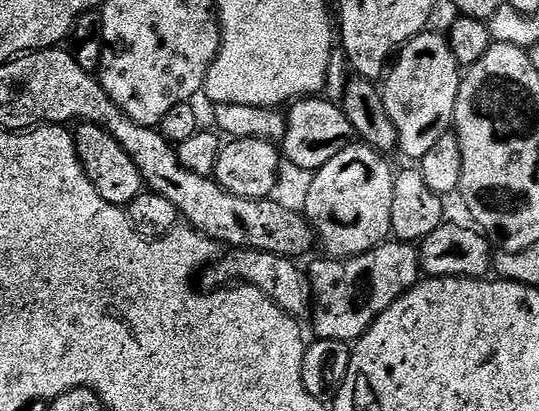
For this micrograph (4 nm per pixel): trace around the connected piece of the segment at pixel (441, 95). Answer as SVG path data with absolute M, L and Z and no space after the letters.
M423 31L404 45L396 57L397 65L388 69L383 80L381 96L398 132L397 148L409 162L419 162L450 131L463 75L448 39L433 31Z

